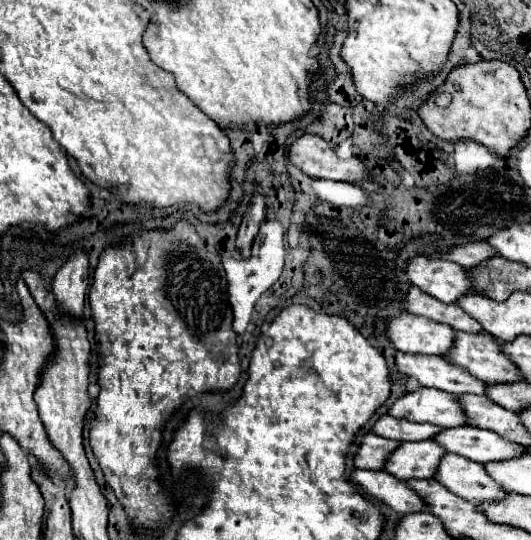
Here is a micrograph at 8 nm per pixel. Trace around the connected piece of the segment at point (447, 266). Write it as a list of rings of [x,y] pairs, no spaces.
[[[412,256],[406,262],[406,278],[440,302],[456,302],[460,294],[472,292],[468,278],[464,278],[464,268],[448,260]]]

